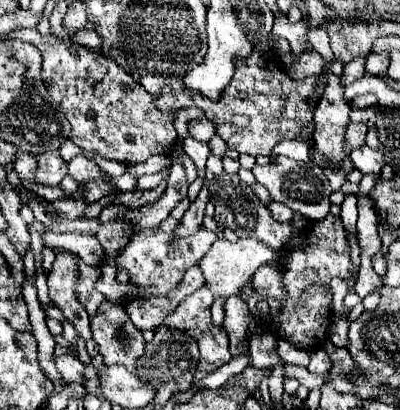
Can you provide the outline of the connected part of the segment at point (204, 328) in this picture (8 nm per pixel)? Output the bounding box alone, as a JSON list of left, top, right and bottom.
[162,285,230,380]

